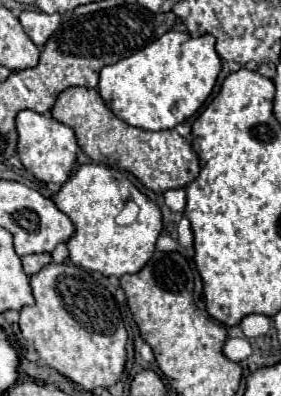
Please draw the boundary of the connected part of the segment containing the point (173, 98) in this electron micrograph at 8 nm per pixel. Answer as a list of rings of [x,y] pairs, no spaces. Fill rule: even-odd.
[[[167,31],[161,39],[135,55],[103,67],[99,75],[99,93],[109,109],[131,127],[163,131],[175,129],[197,113],[211,95],[219,73],[221,57],[215,51],[213,35],[195,39],[189,33]]]

